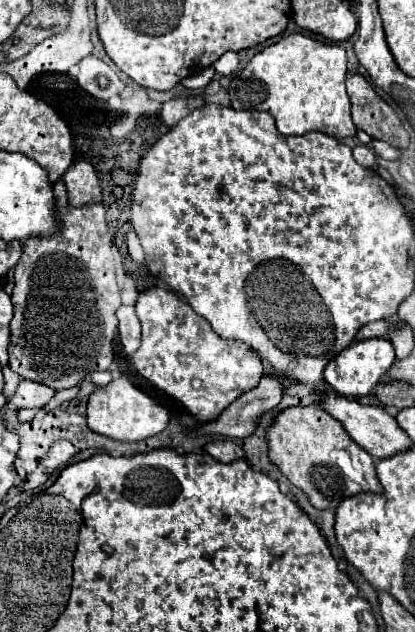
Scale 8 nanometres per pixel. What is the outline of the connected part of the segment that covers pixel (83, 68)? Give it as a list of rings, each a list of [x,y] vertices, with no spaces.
[[[88,56],[80,60],[80,74],[78,84],[82,90],[86,90],[90,96],[96,96],[98,100],[108,100],[110,96],[122,92],[124,84],[114,72],[114,68],[106,62],[102,62],[96,56]]]

